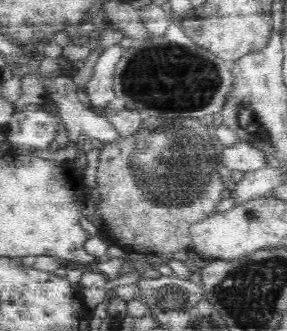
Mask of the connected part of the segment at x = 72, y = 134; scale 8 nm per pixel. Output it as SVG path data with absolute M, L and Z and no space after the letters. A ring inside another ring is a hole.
M64 72L44 82L50 92L49 99L54 100L58 107L59 120L65 124L68 140L76 144L76 149L81 134L99 139L103 143L119 139L119 132L113 128L107 115L99 115L89 105L79 101L77 85L72 80L72 74Z

